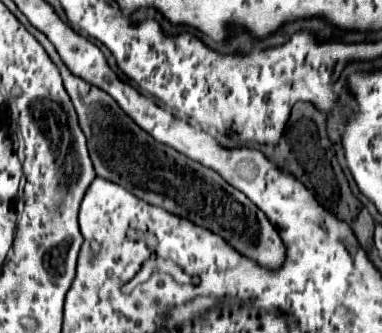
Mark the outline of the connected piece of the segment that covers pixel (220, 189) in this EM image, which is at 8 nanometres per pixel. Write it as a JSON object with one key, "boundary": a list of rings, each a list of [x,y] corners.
{"boundary":[[[42,40],[42,46],[50,60],[58,66],[64,88],[78,112],[80,128],[88,138],[88,150],[96,176],[120,184],[140,200],[152,206],[160,206],[180,218],[190,220],[196,226],[222,236],[236,252],[254,260],[262,268],[282,268],[286,260],[286,246],[280,240],[276,228],[254,202],[250,202],[240,190],[230,186],[214,170],[204,168],[200,162],[190,160],[166,144],[158,144],[148,132],[136,126],[134,120],[130,120],[130,116],[124,114],[106,92],[70,74],[50,40]]]}

